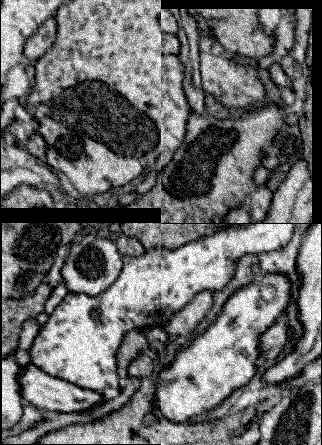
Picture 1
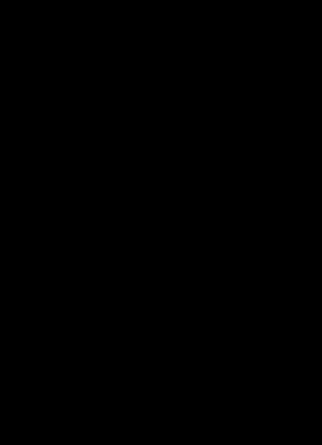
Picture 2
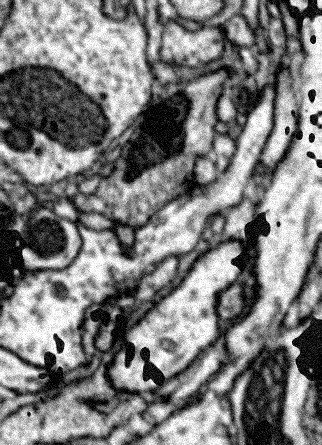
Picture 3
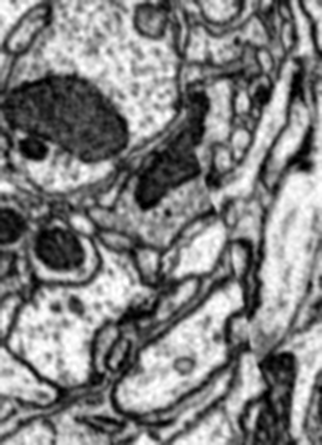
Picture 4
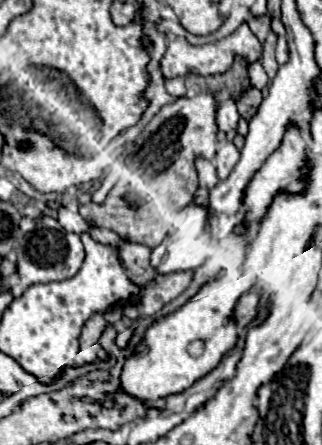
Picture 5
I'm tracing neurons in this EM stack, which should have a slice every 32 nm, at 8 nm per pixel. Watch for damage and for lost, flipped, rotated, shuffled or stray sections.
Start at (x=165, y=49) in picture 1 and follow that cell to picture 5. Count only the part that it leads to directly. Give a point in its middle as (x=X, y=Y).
(x=125, y=9)

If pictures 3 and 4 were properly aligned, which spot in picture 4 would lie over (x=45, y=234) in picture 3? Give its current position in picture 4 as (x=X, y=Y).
(x=62, y=246)

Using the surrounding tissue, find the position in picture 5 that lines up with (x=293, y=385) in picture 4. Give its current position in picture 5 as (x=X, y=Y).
(x=308, y=392)

